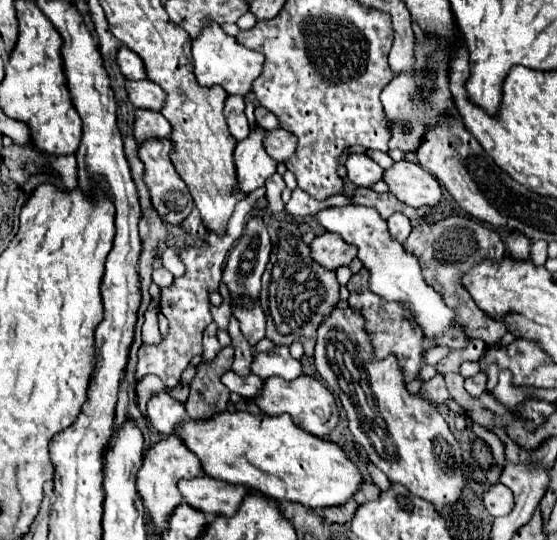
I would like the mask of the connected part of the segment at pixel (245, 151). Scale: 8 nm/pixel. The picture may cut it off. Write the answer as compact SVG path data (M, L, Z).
M255 124L251 134L245 140L241 140L235 148L237 180L245 194L263 186L265 180L277 172L277 162L265 152L263 146L265 134L267 130Z

